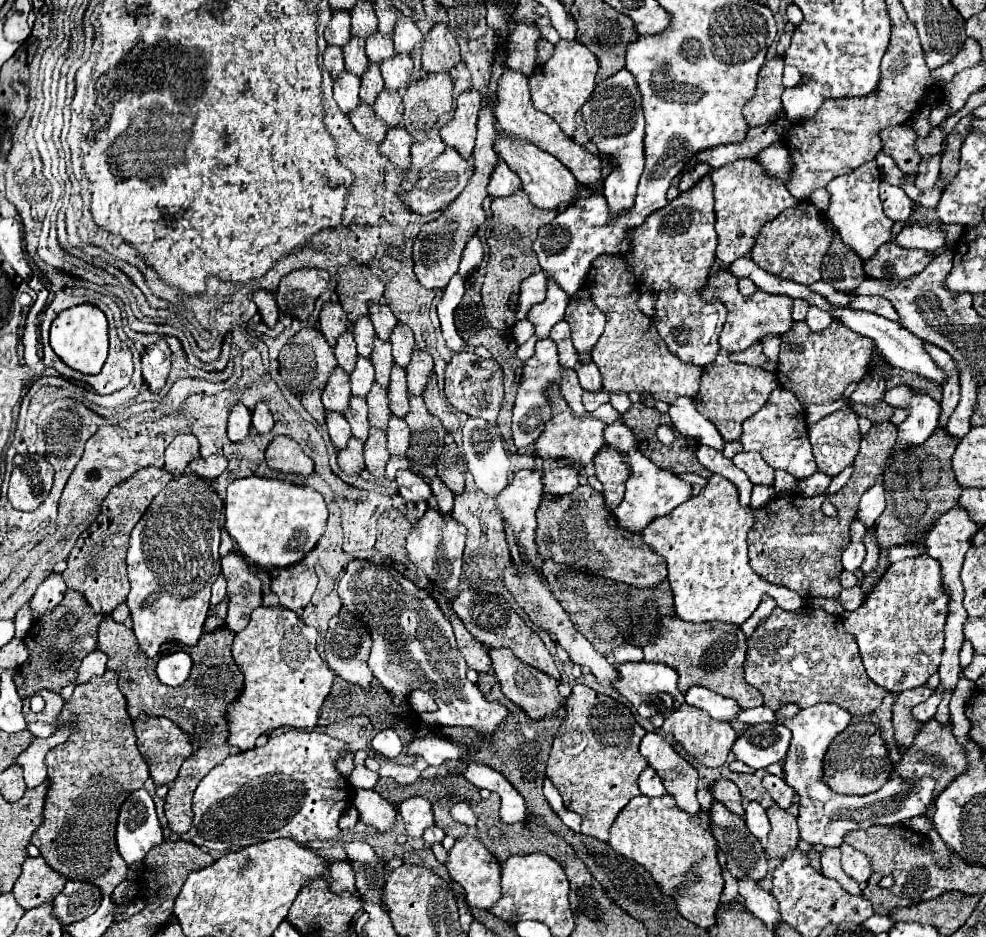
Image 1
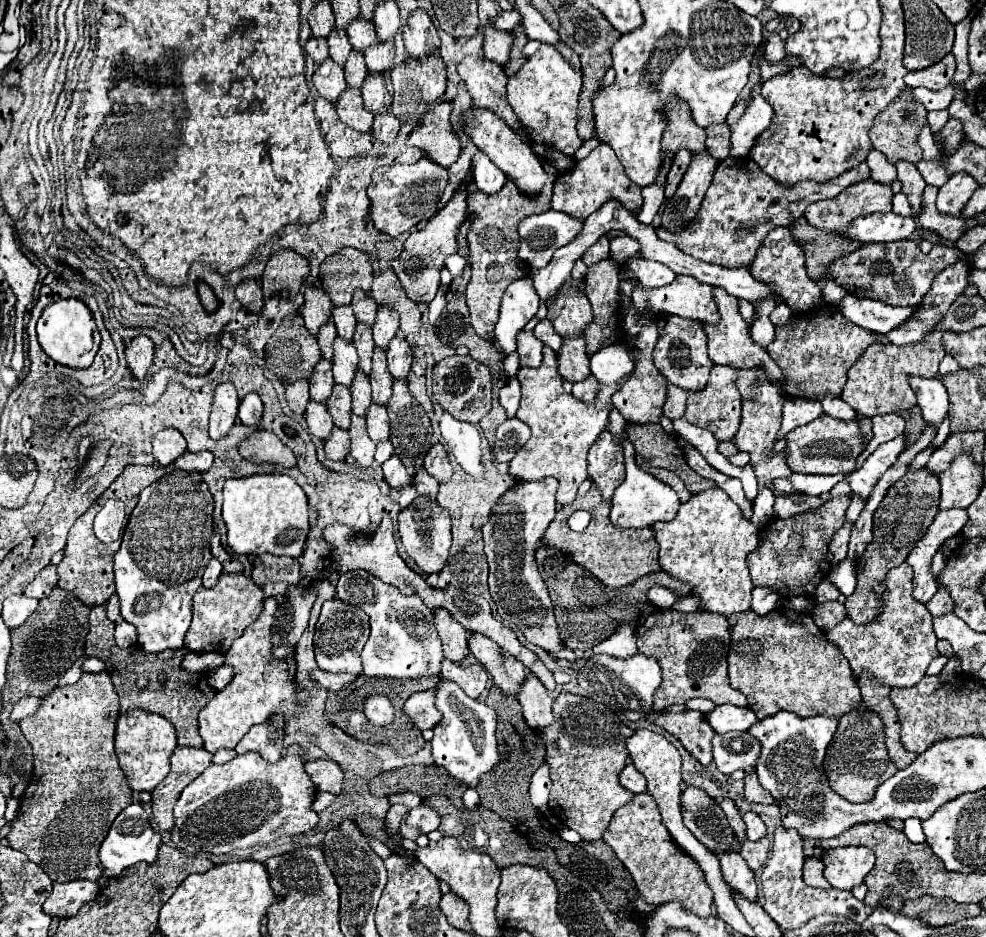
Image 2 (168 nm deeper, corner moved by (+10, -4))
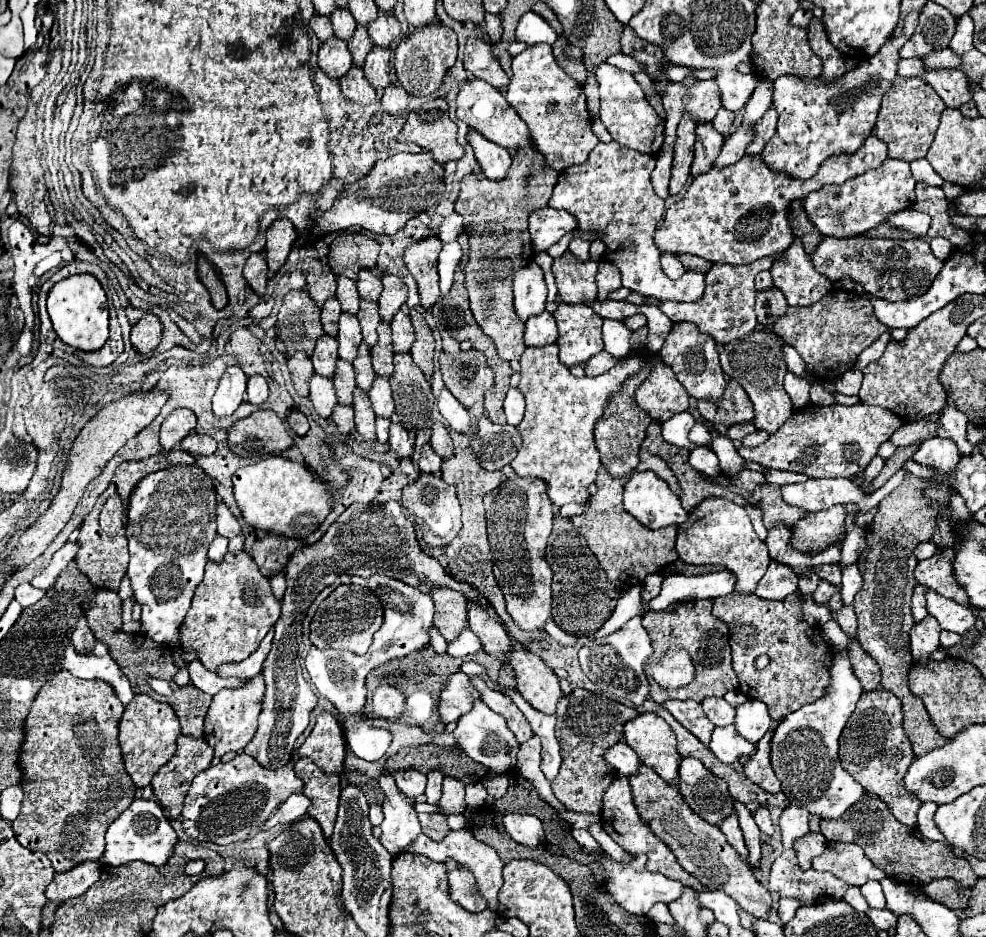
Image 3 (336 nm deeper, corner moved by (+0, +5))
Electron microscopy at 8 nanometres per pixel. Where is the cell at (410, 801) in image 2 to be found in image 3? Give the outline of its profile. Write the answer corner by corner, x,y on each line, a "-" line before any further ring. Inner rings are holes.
407,768
407,770
399,770
399,772
391,772
391,776
397,782
397,788
411,800
415,800
417,796
421,796
425,792
425,774
415,770
415,768

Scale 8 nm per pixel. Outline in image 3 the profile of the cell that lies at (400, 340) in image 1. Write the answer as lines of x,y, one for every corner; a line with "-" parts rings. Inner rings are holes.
383,274
381,282
383,282
383,292
379,298
379,316
385,322
391,322
391,316
395,316
395,312
407,300
407,288
405,288
403,280
393,274

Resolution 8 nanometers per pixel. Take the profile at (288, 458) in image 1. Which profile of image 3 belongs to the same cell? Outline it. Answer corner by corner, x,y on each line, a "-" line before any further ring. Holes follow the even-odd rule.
257,410
247,418
237,420
227,432
227,446
243,458
259,458
285,452
293,438
285,430
283,420
271,410

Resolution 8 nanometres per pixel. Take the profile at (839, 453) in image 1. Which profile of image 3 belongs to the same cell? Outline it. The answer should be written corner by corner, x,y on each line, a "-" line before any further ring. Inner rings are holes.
807,404
795,410
787,422
769,436
759,448
739,446
737,452
751,462
765,468
799,472
809,478
851,478
867,468
877,454
877,448
891,438
895,430
903,426
903,420
887,408
853,404
853,406
815,406

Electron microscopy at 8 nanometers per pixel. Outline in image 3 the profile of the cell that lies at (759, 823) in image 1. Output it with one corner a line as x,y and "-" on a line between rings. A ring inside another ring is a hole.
757,808
757,812
753,814
753,818
755,818
755,822
757,822
757,826
759,826
759,830
763,832
763,834
773,834
775,830
773,830
773,824
771,824
771,814
769,814
769,810
767,808

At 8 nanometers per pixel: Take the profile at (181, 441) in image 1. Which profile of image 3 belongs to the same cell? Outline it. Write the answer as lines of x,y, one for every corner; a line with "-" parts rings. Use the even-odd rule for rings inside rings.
177,408
161,424
161,446
165,450
171,450
193,430
195,430
195,414
187,408

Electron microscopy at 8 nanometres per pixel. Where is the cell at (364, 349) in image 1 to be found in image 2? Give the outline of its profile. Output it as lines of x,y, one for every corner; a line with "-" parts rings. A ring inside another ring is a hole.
345,305
345,307
335,307
335,309
333,309
333,323
335,323
337,333
339,333
341,339
353,341
353,333
355,333
357,321
355,321
353,309
351,309
349,305

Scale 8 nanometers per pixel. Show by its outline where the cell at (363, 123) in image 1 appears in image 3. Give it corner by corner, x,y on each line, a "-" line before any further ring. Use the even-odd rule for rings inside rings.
353,66
347,76
339,78
339,84
341,84
341,92
351,100
351,102
357,102
357,104
375,104
377,98
375,98
375,88
367,82
367,78
363,76
363,70
361,66

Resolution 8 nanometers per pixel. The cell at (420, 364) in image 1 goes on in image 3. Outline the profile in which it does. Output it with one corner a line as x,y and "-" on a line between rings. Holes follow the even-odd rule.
403,306
399,308
399,312
393,316
391,320
391,330
393,330
393,346
395,352
409,352
411,344
415,340
415,332
411,328
411,320
409,320
409,308

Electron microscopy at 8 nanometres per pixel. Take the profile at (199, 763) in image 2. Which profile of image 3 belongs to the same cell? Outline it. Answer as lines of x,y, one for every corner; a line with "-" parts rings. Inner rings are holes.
179,736
177,738
177,752
173,754
173,758
161,766
155,774
155,778
151,780
151,788
153,788
153,794
157,798
157,802
161,804
161,808
165,810
165,814
169,818
177,818
181,814
181,808
183,808
183,798
187,796
189,792
189,786
193,782
193,778
203,772
213,760
213,752
211,752
211,746
203,740
203,738
193,738
193,736

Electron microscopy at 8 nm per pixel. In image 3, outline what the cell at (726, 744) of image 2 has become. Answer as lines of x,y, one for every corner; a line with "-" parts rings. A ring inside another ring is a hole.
735,726
715,728
713,730
713,736
711,736
711,742
709,742
709,748
725,764
735,762
743,754
747,754
747,756
753,756
755,754
755,746
749,740
745,740
735,730

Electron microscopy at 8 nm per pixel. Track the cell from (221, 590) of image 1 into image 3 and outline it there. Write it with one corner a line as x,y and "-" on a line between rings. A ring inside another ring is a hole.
217,534
209,546
209,560
223,560
225,554
227,554
227,538

